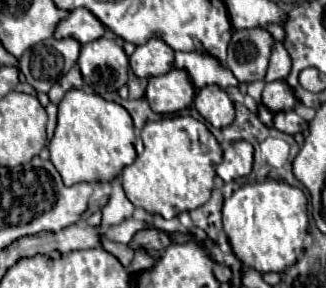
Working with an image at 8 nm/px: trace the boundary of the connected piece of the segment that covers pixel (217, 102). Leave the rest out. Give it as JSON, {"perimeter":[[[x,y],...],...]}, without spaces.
{"perimeter":[[[217,85],[199,89],[195,95],[195,107],[201,113],[201,117],[217,129],[221,129],[221,127],[229,125],[229,121],[233,121],[233,113],[235,113],[233,101]]]}

